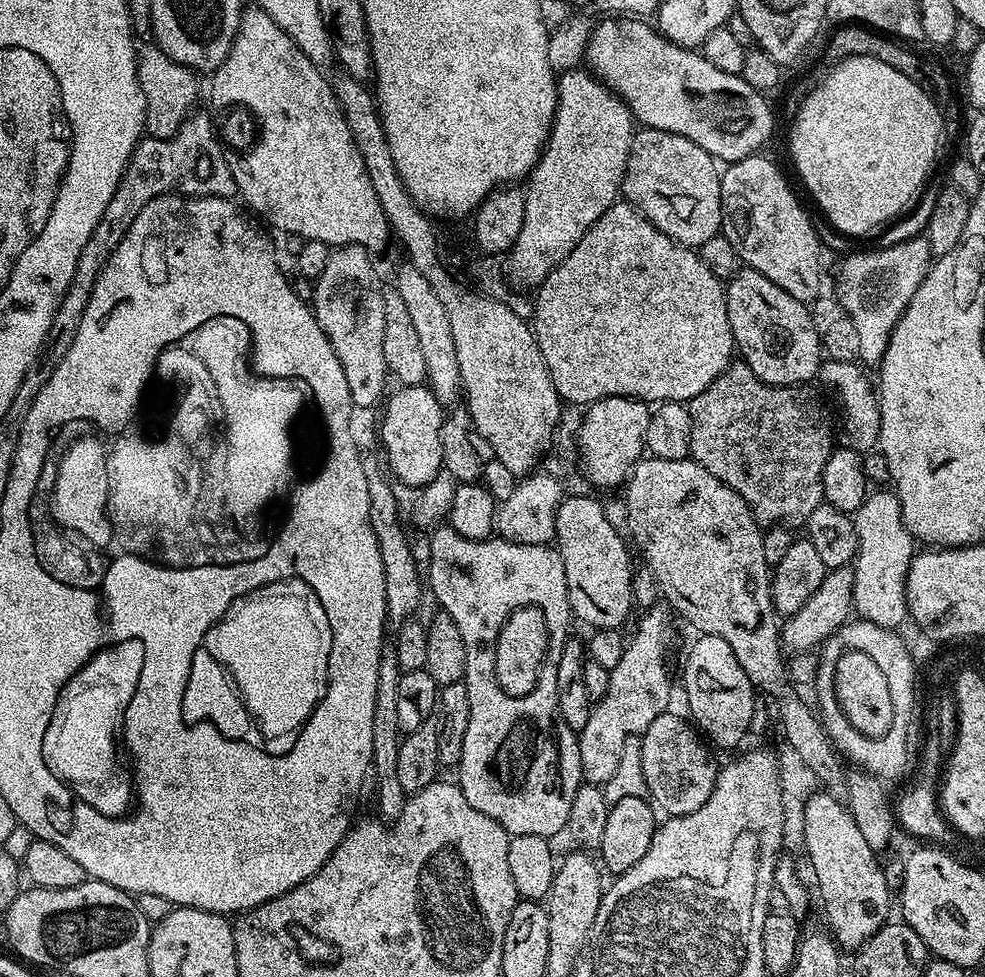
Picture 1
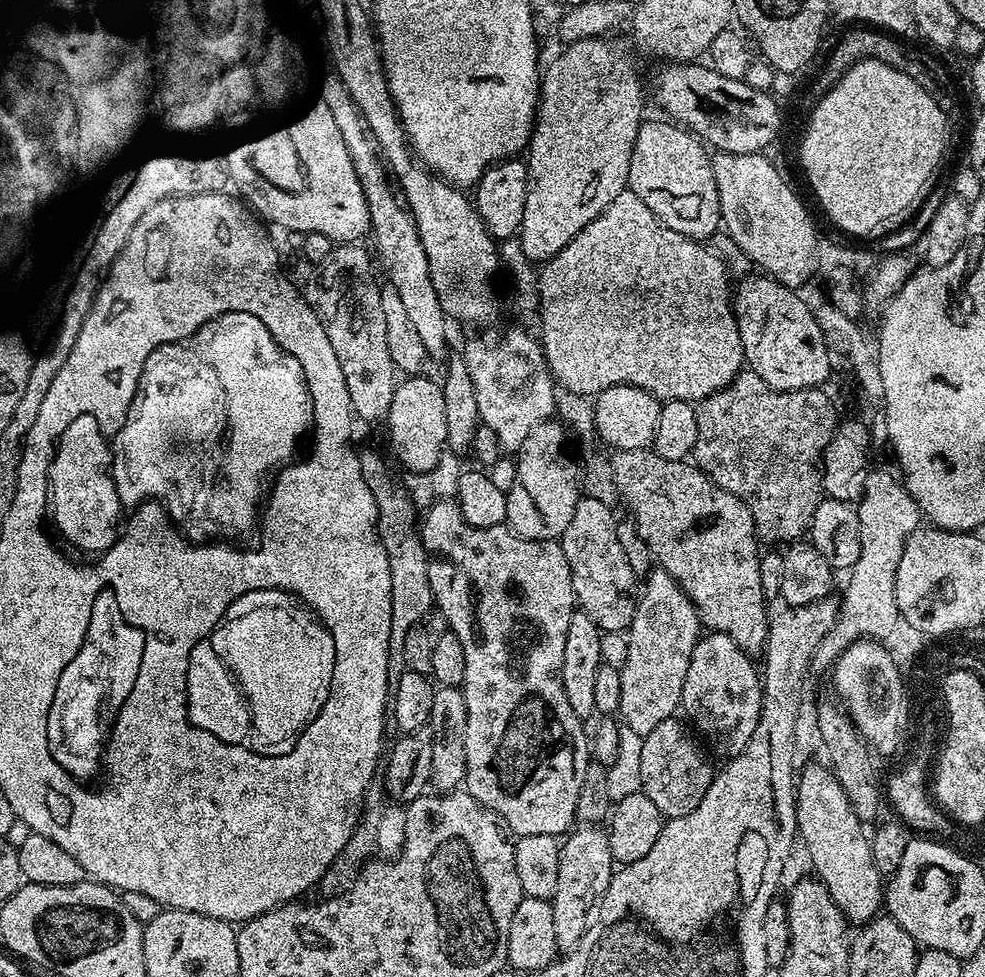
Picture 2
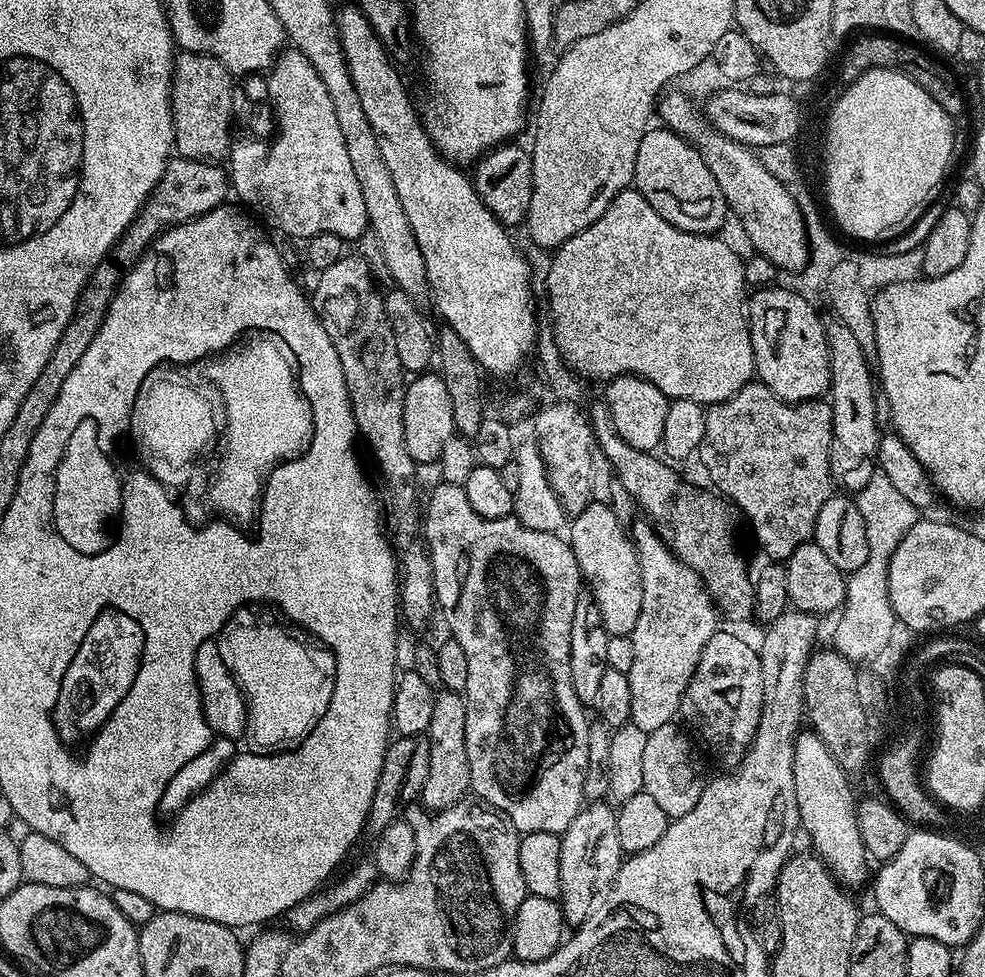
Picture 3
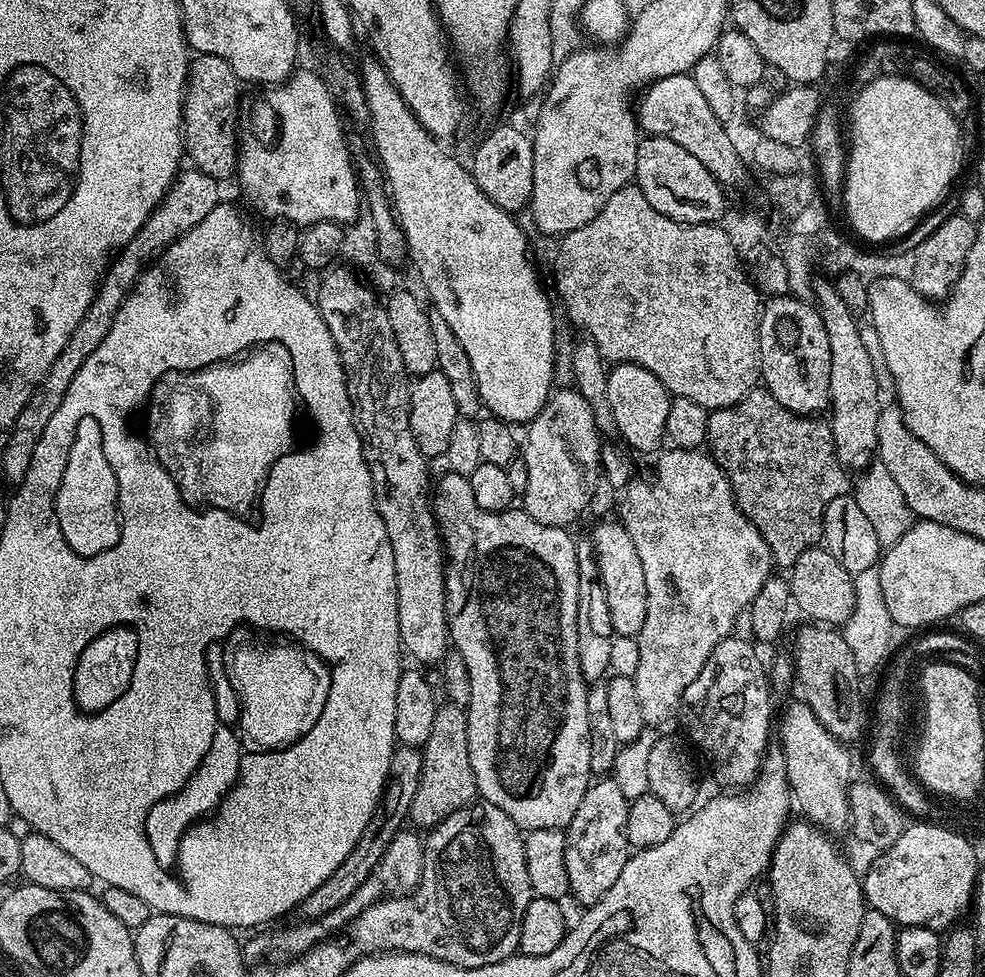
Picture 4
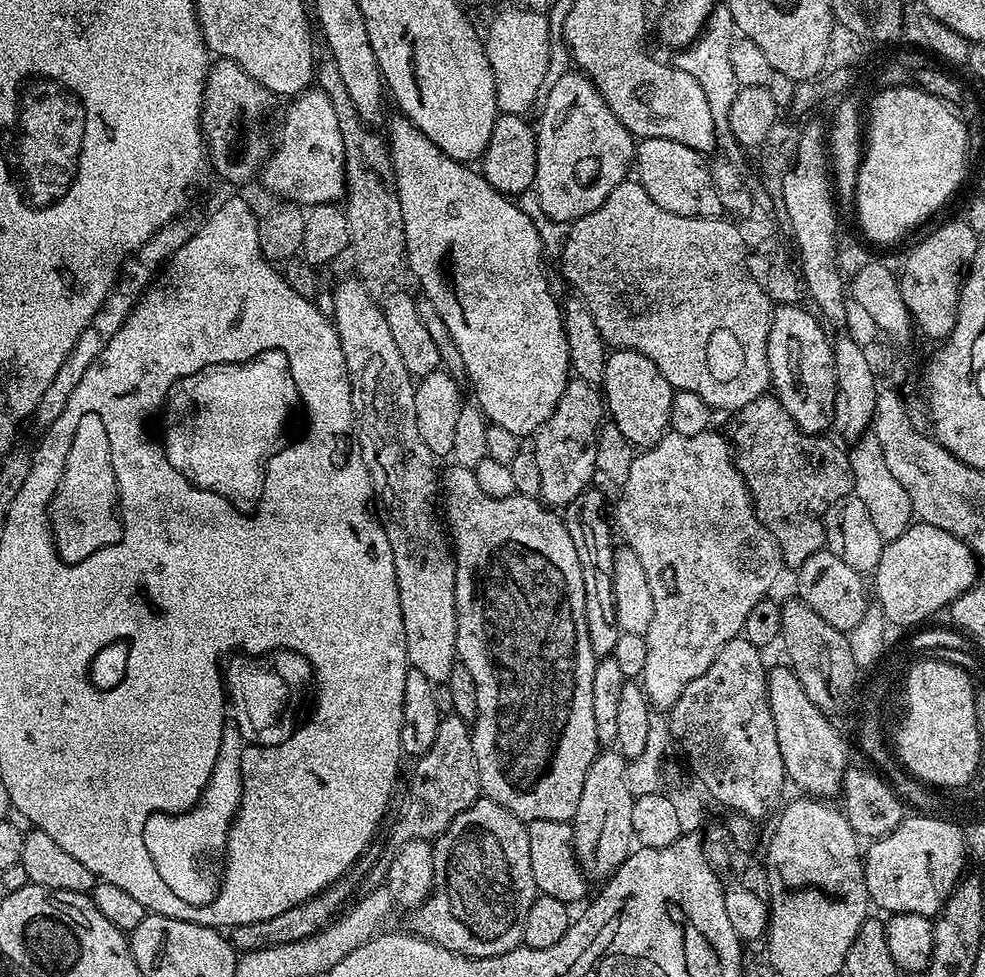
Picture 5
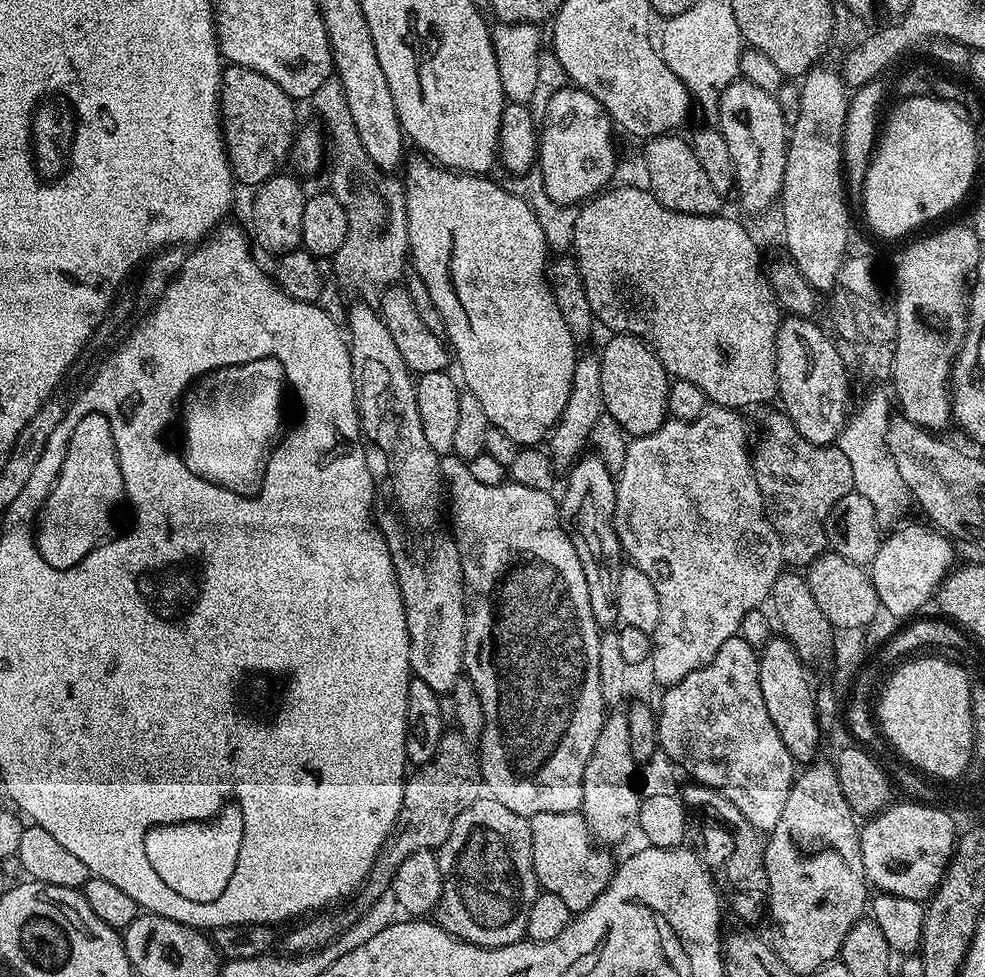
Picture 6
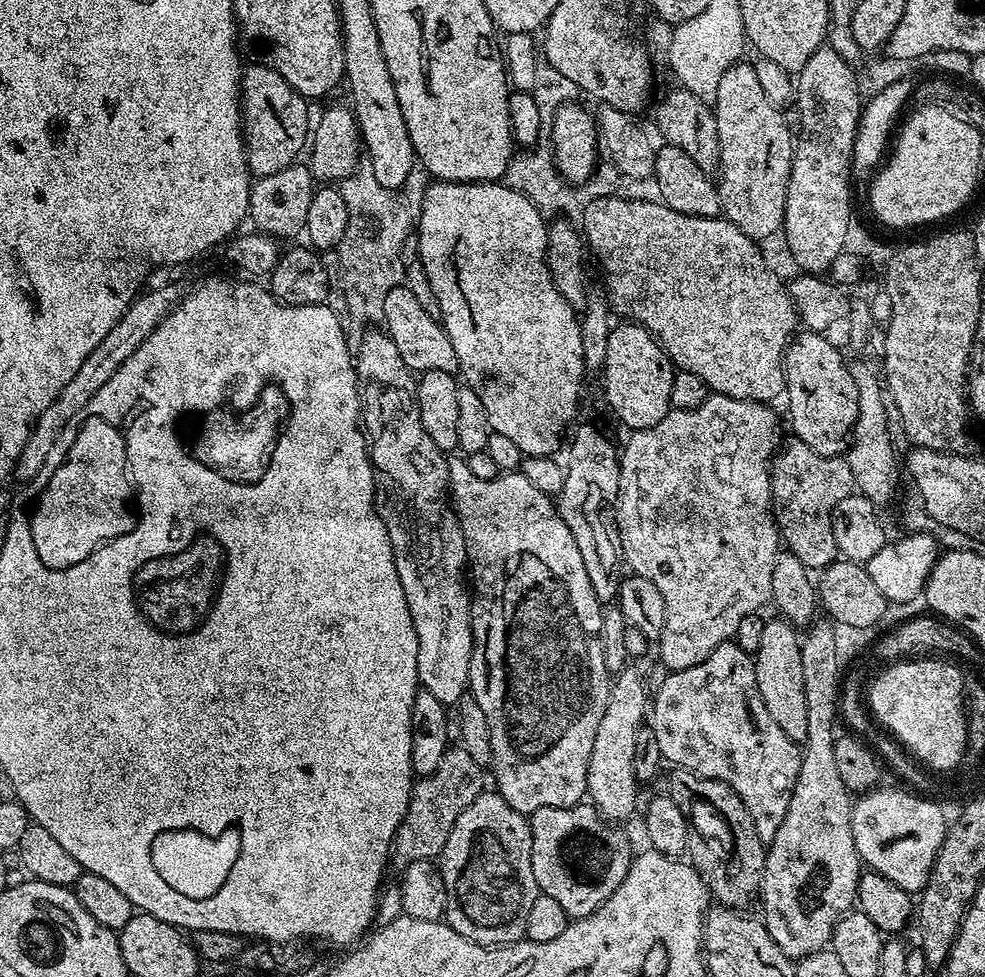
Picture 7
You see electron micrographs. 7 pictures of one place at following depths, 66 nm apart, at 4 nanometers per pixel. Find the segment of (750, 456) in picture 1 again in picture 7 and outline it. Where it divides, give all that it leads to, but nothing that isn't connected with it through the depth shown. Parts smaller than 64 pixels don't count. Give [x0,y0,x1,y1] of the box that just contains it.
[770,438,855,570]

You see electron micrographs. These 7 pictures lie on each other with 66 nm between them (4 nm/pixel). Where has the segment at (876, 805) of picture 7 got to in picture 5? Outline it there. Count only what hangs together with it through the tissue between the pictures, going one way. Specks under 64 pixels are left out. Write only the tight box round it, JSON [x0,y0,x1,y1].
[863,814,965,918]

